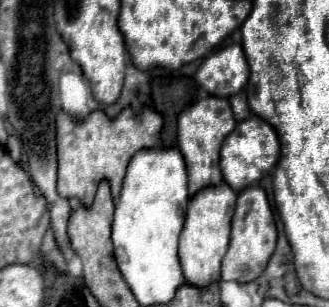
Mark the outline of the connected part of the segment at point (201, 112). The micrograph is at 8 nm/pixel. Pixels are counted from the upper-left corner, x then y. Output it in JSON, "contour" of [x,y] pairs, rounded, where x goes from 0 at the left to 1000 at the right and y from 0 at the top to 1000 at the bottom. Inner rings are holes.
{"contour":[[[623,309],[599,322],[593,336],[568,342],[544,368],[544,433],[538,433],[538,479],[562,511],[568,564],[574,564],[574,629],[593,635],[599,616],[660,603],[672,590],[672,550],[666,550],[666,485],[678,472],[678,453],[702,420],[714,420],[714,381],[696,342],[696,322],[684,316],[647,316]]]}

